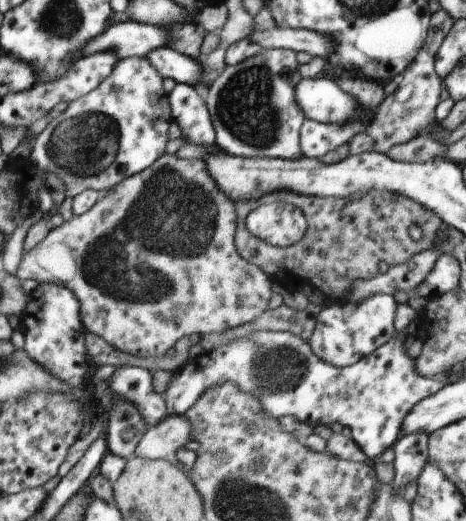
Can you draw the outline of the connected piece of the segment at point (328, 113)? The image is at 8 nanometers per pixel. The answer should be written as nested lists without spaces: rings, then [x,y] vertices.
[[[328,77],[302,78],[294,87],[296,105],[302,109],[305,117],[317,122],[340,123],[346,121],[364,121],[368,127],[374,119],[374,110],[362,113],[356,97],[340,89],[333,79]]]

